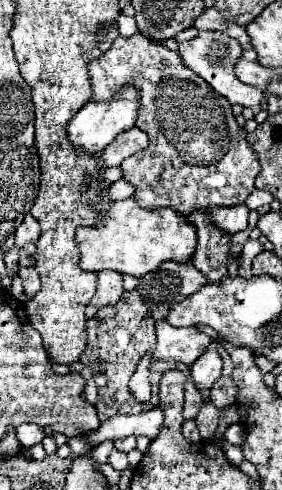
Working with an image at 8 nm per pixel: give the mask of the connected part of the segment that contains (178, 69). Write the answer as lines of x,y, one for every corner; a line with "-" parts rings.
143,33
133,37
117,37
105,55
89,61
93,97
91,101
111,101
113,93
125,87
135,87
139,93
139,117
137,127
149,135
149,149
131,156
121,164
123,179
135,187
133,199
147,209
171,207
179,215
197,211
201,207
233,207
245,203
255,189
253,181
259,175
257,153
247,141
247,131
237,125
231,111
231,103
213,91
197,73
193,73
179,57
177,51
169,51
157,41
149,41

